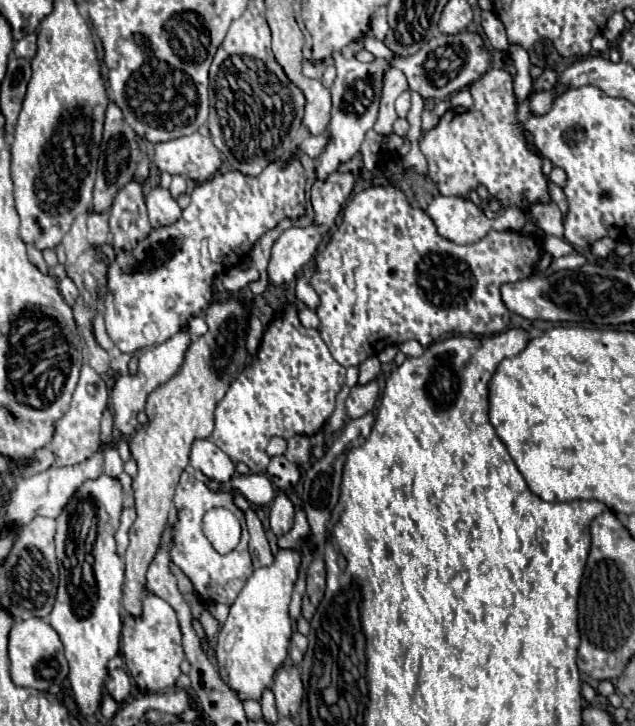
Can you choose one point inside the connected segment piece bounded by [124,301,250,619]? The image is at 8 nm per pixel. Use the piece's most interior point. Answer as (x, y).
(181, 411)

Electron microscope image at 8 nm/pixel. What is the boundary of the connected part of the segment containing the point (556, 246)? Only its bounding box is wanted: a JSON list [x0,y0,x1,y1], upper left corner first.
[544,237,574,257]

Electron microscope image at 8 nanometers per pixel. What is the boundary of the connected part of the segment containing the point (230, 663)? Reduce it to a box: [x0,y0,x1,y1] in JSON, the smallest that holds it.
[216,549,302,699]

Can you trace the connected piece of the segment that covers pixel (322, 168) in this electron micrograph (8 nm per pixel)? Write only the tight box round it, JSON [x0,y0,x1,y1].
[316,55,388,181]

